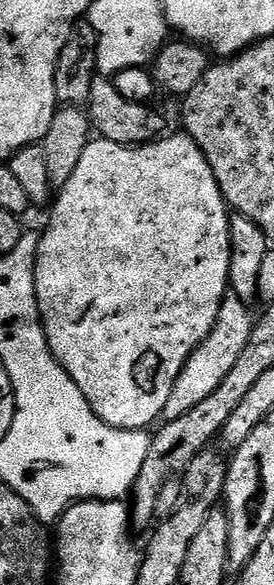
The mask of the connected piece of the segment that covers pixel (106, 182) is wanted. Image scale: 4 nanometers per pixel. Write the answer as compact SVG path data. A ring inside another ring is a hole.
M185 134L170 135L133 147L118 145L103 138L91 139L72 178L68 178L66 185L57 193L58 201L56 196L52 204L54 209L50 212L50 225L47 226L46 233L41 233L38 242L38 257L34 263L34 293L38 299L38 312L42 315L42 328L46 332L48 346L59 366L70 375L72 382L76 382L76 386L80 386L80 394L88 398L92 410L113 428L146 430L151 427L149 424L153 420L155 422L159 419L161 411L167 405L172 386L180 377L191 354L213 330L222 300L227 296L230 286L231 213L228 205L212 174L212 166L208 166L194 139Z

